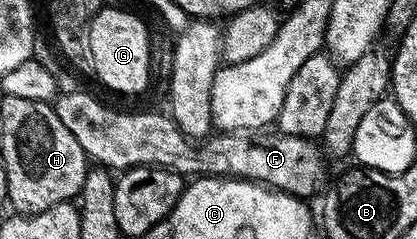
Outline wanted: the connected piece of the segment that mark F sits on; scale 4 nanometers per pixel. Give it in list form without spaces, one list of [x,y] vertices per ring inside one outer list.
[[[85,91],[58,94],[55,106],[59,121],[71,129],[75,141],[83,145],[86,156],[94,164],[117,173],[131,167],[168,167],[182,177],[220,175],[230,179],[247,179],[303,200],[308,200],[309,195],[317,190],[320,192],[326,186],[327,159],[322,148],[312,139],[280,133],[261,135],[265,133],[221,131],[210,134],[208,139],[194,141],[182,133],[172,114],[137,111],[128,115],[125,111],[108,111],[95,96]]]

